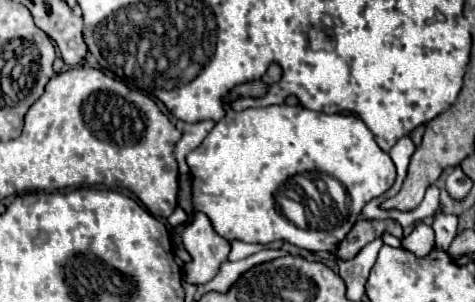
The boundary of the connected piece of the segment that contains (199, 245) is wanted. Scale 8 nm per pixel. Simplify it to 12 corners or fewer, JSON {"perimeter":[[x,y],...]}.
{"perimeter":[[194,212],[182,232],[192,262],[184,280],[212,280],[230,254],[208,216]]}

